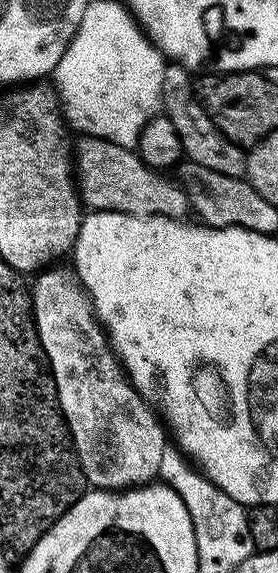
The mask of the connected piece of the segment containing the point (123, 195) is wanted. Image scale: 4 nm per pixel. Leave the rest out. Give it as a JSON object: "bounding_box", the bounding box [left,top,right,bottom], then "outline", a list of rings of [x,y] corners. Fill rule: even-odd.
{"bounding_box":[76,137,191,219],"outline":[[[93,137],[79,138],[76,143],[76,182],[78,194],[85,206],[91,212],[119,211],[125,215],[166,215],[169,219],[182,219],[185,211],[191,210],[190,200],[185,190],[177,182],[165,179],[165,174],[159,173],[153,167],[147,167],[137,150],[121,147],[107,139]]]}

